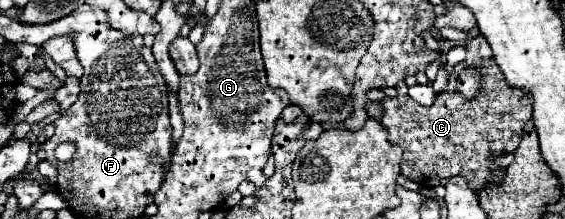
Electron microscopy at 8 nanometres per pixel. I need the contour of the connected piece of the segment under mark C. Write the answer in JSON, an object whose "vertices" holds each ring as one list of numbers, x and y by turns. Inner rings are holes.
{"vertices":[[472,37,466,43,466,51,468,57,449,74,448,91,440,93,432,107,416,105,410,95,384,97,378,101,382,105,382,123,390,133,388,139,402,145,404,149,402,175,420,187,436,187,440,185,440,179,450,179,454,175,466,177,472,191,478,191,492,181,500,181,504,173,490,173,490,159,494,155,516,151,524,123,532,117,528,95,522,89,510,87,494,59,484,55,490,53,484,37],[470,66,478,67,484,73,484,87,476,99,464,99,454,89,460,71]]}

